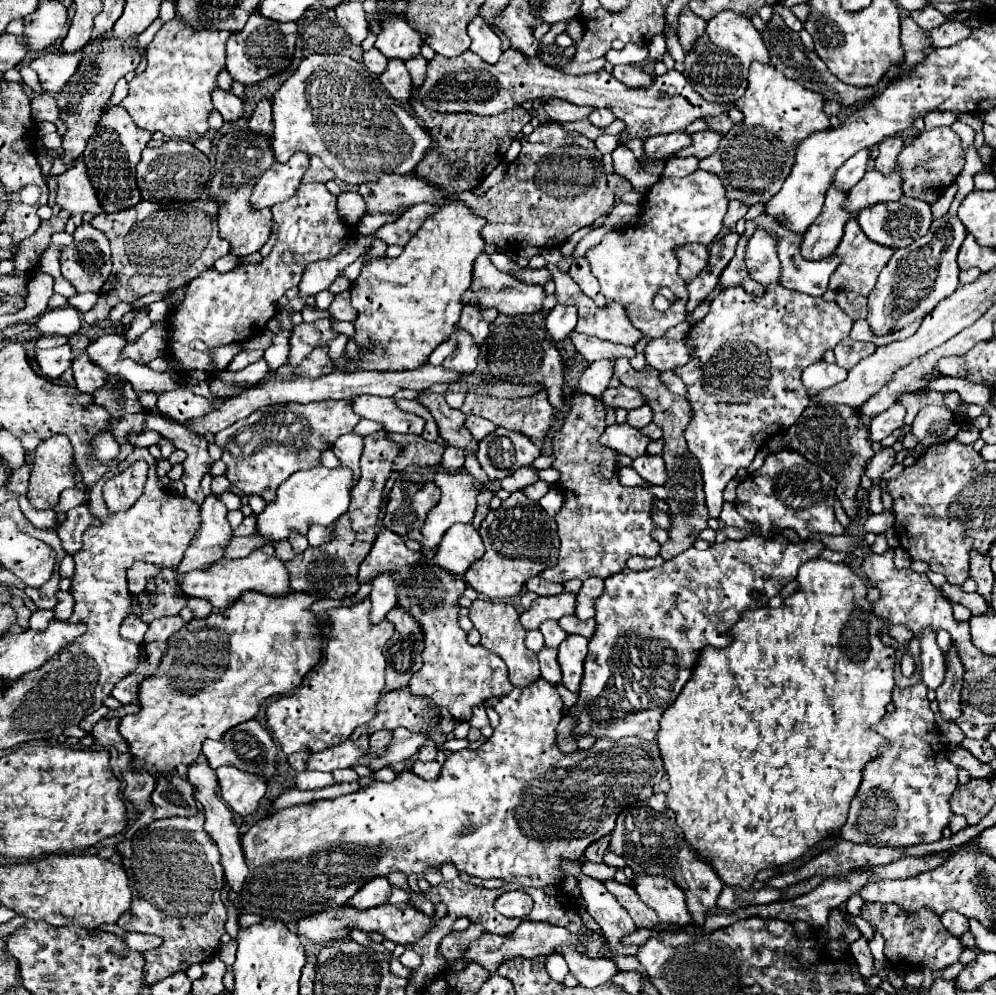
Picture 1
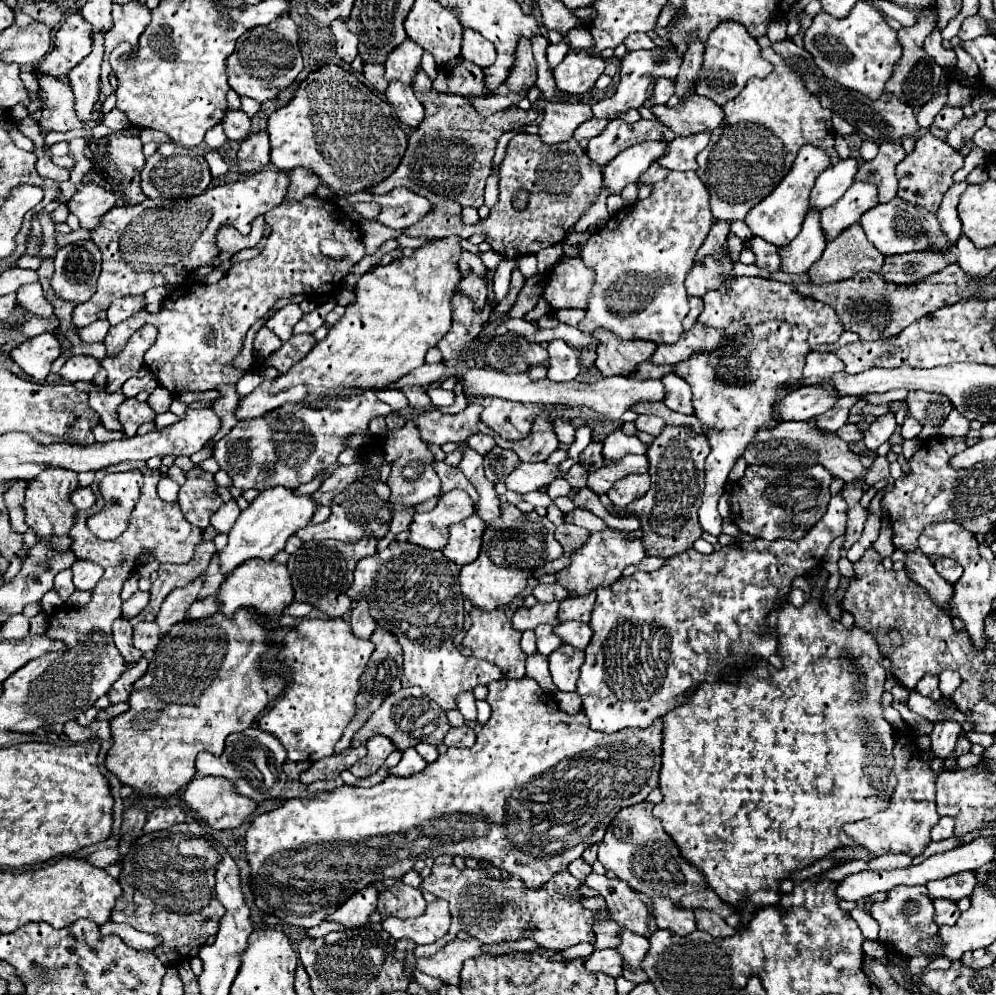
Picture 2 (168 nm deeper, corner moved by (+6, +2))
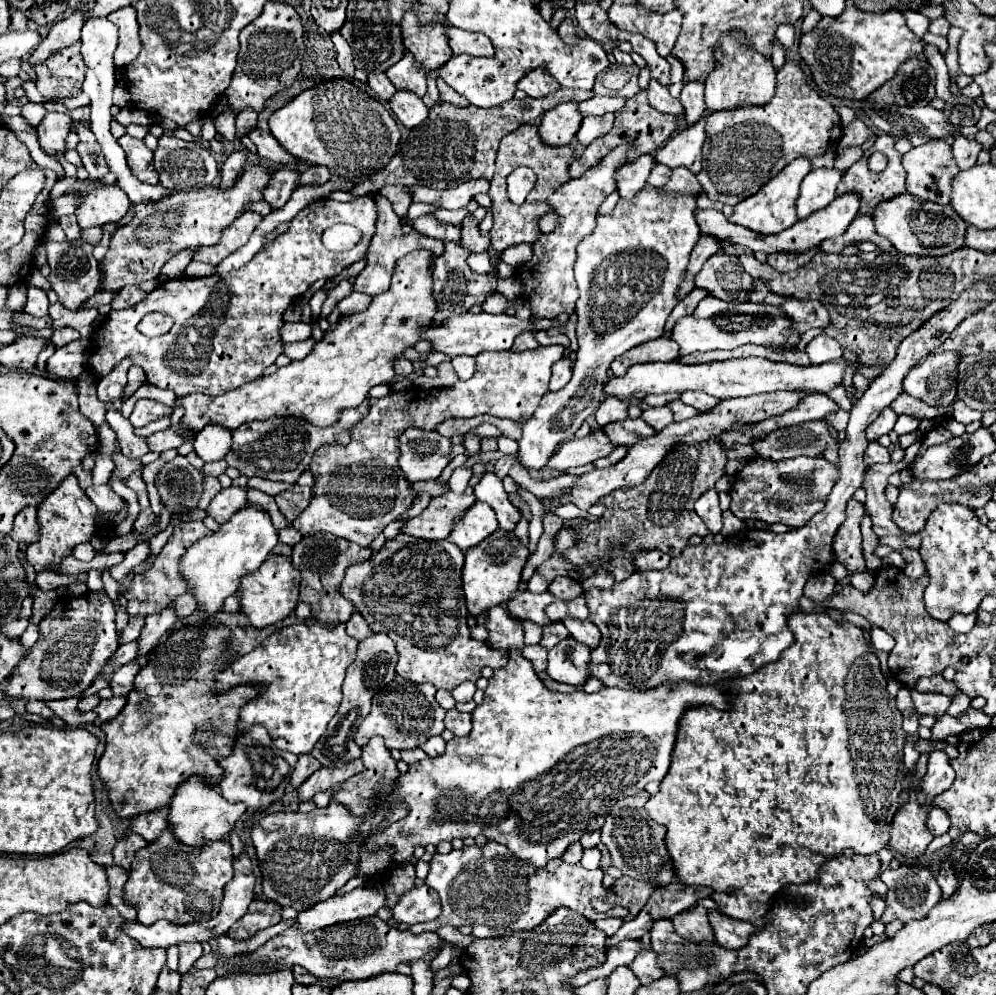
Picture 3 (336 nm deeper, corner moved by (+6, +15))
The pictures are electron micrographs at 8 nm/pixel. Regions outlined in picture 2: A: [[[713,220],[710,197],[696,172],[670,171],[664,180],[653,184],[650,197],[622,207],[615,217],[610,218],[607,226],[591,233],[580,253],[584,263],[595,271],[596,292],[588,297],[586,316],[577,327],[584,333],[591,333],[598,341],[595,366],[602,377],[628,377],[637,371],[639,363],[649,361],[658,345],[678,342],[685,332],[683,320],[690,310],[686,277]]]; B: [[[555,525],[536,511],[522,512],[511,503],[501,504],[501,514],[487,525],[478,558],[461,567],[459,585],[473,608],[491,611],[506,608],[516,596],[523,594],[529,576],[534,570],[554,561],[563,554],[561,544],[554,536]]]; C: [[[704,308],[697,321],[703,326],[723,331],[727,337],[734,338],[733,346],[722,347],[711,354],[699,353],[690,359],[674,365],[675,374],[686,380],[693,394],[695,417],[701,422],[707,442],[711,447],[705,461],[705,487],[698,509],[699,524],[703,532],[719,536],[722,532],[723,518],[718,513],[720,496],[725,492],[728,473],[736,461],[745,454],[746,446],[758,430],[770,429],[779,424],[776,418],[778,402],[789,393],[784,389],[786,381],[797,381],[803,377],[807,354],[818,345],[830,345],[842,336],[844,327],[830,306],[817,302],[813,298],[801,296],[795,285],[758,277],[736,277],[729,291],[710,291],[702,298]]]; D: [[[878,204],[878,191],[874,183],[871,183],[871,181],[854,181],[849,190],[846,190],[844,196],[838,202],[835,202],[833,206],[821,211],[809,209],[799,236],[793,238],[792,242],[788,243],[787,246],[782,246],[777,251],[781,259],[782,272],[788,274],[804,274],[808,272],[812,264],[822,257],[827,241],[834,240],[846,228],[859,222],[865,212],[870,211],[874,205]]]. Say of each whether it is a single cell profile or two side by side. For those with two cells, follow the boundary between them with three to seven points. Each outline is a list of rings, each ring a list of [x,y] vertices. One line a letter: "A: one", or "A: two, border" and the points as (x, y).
A: two, border (592, 334), (598, 328), (602, 328), (624, 341), (643, 339), (653, 341), (657, 345)
B: one
C: one
D: two, border (821, 211), (819, 222), (826, 241)

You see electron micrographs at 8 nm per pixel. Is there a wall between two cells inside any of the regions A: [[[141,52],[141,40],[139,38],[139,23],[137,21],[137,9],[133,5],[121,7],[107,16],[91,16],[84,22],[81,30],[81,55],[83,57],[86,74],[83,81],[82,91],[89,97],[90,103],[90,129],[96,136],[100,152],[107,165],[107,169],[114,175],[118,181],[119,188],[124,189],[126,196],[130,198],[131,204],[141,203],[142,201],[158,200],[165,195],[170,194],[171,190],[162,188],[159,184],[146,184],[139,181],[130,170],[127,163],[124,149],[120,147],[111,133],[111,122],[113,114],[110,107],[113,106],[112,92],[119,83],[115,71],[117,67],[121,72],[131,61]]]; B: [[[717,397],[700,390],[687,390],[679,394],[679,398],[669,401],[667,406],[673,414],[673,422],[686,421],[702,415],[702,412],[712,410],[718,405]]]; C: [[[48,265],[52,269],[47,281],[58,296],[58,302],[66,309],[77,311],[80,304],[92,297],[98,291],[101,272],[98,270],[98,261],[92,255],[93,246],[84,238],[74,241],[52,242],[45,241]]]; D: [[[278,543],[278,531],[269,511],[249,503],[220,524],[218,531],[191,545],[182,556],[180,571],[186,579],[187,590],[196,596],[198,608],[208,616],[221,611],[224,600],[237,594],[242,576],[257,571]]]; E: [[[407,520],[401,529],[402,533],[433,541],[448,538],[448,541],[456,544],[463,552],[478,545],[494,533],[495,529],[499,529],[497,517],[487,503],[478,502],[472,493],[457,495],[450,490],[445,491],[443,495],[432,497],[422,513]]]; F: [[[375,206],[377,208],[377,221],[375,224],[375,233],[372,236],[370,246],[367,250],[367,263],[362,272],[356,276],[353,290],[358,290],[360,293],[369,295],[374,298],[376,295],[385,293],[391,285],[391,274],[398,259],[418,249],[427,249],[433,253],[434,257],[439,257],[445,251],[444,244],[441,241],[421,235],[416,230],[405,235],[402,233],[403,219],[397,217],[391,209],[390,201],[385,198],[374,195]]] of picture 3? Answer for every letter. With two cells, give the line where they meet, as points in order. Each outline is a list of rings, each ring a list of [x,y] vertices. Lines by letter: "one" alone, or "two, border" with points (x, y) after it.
A: two, border (107, 16), (117, 27), (117, 44), (112, 54), (115, 66)
B: two, border (678, 398), (690, 405), (701, 412)
C: one
D: one
E: two, border (477, 500), (454, 521), (447, 537)
F: one

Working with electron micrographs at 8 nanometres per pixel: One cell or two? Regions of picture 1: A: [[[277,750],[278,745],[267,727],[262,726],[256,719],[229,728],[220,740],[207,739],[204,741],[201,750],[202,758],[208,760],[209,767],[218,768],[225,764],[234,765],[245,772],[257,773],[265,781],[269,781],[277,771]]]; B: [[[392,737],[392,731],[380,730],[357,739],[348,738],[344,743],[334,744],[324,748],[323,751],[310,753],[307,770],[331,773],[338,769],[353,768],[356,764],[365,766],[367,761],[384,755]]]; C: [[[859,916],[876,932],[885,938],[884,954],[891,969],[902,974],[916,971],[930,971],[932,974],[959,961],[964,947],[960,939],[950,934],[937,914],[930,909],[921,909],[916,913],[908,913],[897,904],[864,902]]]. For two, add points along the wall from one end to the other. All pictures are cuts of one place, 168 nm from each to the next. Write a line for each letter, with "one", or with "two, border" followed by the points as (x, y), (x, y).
A: one
B: two, border (369, 735), (368, 749), (357, 760), (357, 763)
C: one

